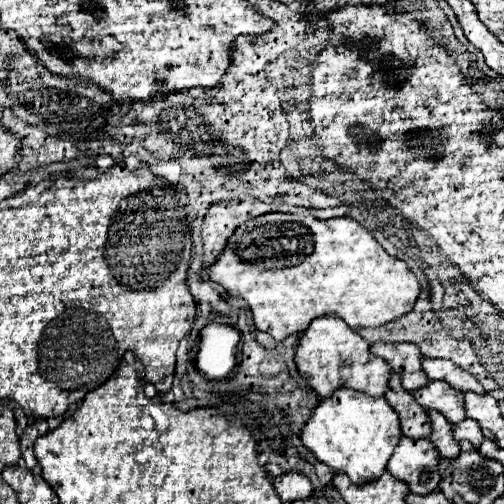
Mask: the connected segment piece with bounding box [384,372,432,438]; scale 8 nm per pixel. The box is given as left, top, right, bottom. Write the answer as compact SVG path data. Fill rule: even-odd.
M392 374L388 382L388 392L384 396L388 404L398 412L402 434L408 438L428 438L432 432L428 412L416 404L414 396L402 388L400 374Z

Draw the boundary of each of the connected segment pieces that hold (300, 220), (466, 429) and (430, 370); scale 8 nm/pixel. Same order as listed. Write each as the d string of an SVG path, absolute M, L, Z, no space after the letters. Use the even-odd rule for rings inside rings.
M272 212L272 214L264 214L256 220L248 220L248 224L242 224L234 234L232 234L232 240L228 242L228 248L226 252L220 254L220 258L216 260L216 264L212 266L210 270L210 278L218 284L222 284L232 296L238 296L242 300L246 300L250 306L252 306L252 314L254 314L254 322L256 322L256 328L262 330L262 332L268 332L276 338L276 342L282 342L284 338L292 336L292 334L302 334L308 324L318 318L318 316L324 316L324 314L336 314L340 316L350 328L358 330L358 328L376 328L376 326L384 326L392 320L398 320L400 316L412 312L414 308L414 302L416 298L420 296L420 282L418 278L414 276L414 272L406 266L404 260L398 260L398 258L392 258L376 240L374 236L362 228L356 220L352 218L330 218L330 220L318 220L314 218L312 214L280 214L280 212Z
M466 418L466 420L462 420L460 424L454 426L454 438L456 440L470 440L474 444L474 448L478 448L484 440L484 436L480 432L480 426L472 418Z
M424 357L422 366L430 380L446 380L448 384L452 384L454 388L458 388L462 392L472 390L476 394L486 394L482 384L470 372L462 370L460 366L456 366L450 360L432 360L432 358Z

